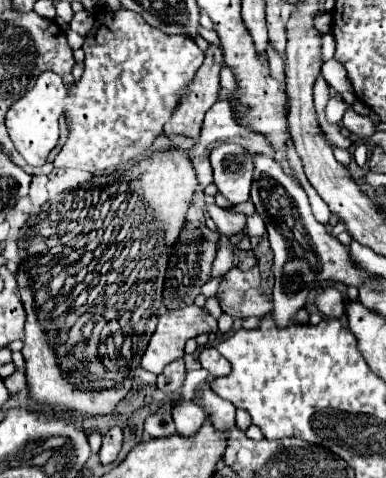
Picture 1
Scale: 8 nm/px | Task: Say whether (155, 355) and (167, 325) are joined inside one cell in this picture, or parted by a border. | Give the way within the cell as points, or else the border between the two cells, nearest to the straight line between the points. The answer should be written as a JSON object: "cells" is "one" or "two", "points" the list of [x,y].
{"cells":"one","points":[[156,359]]}

